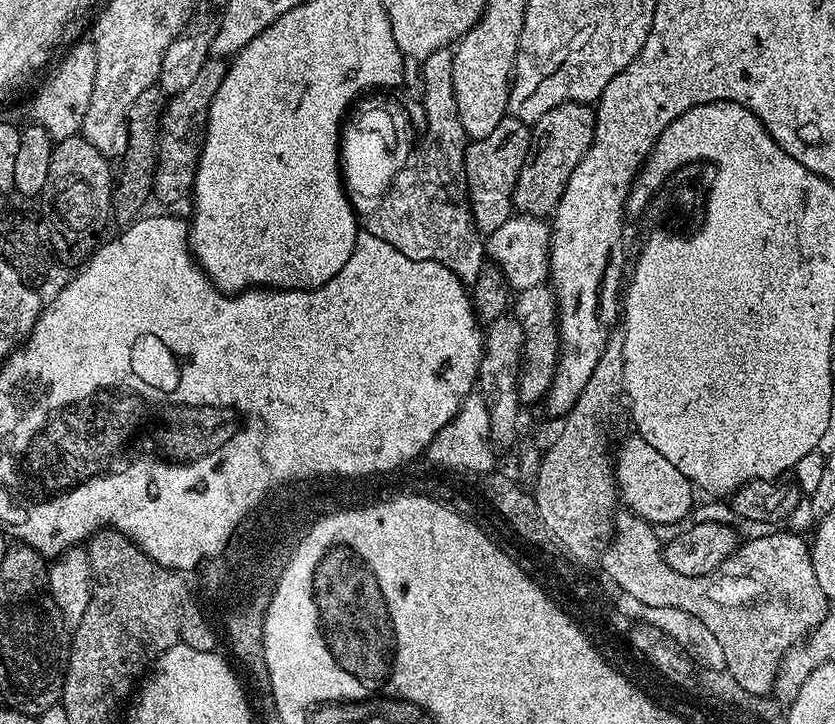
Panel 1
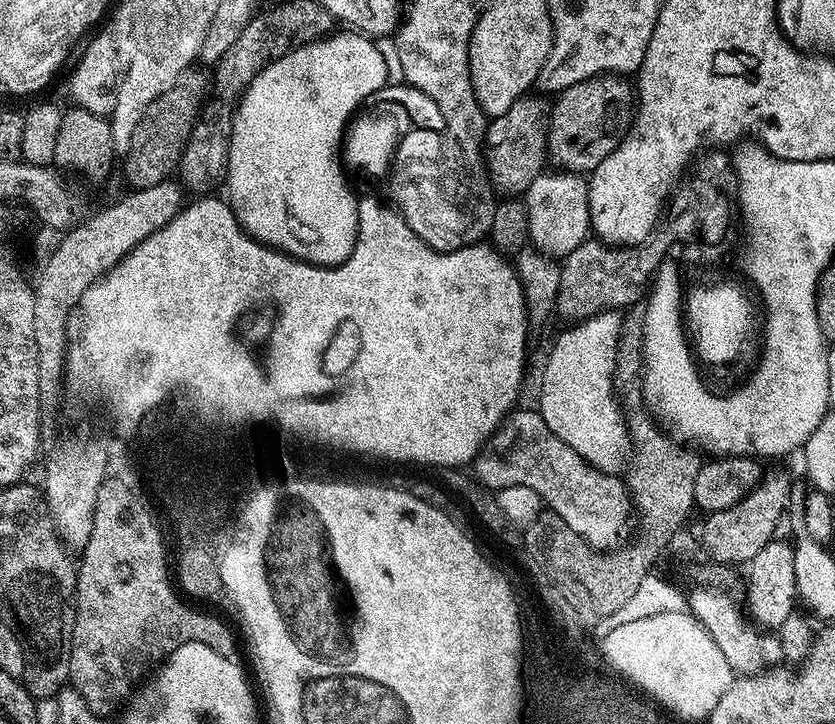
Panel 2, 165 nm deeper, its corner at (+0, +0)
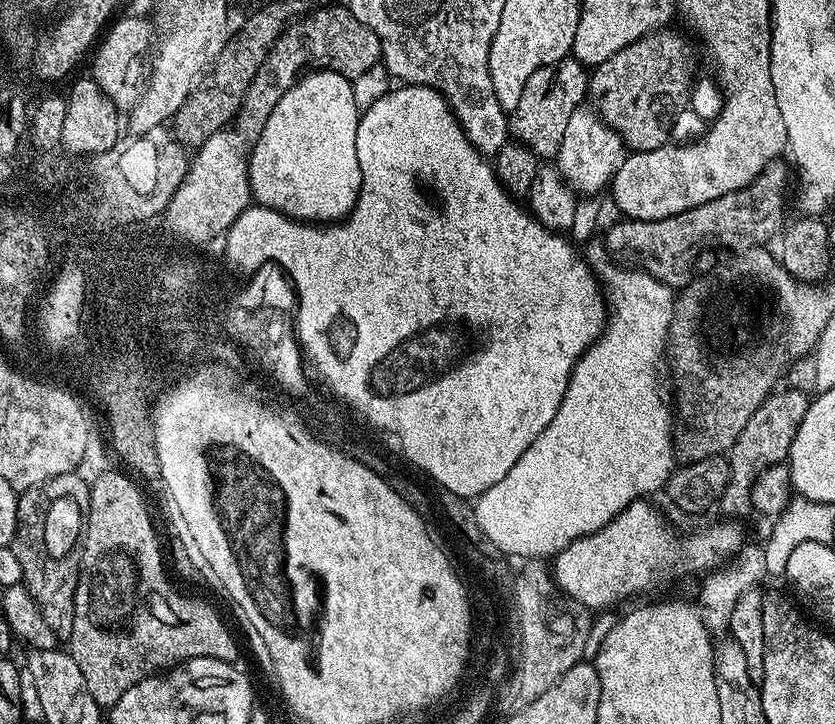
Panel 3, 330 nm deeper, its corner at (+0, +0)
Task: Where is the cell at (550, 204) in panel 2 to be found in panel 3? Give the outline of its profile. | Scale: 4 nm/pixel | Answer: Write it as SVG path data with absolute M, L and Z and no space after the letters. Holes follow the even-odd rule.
M581 106L570 114L570 122L566 125L566 138L562 138L562 146L554 157L555 167L560 169L564 181L572 191L584 198L592 198L609 187L616 172L622 166L626 149L622 138L601 118L600 113L592 106Z

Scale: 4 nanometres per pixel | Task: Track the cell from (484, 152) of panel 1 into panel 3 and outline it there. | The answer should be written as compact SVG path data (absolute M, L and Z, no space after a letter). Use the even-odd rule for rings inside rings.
M575 58L560 60L550 66L542 66L542 70L534 70L526 86L522 90L522 98L518 98L518 106L508 117L508 130L511 139L517 144L525 144L538 158L554 158L562 146L562 138L566 138L566 125L570 122L570 114L585 103L588 96L588 78L590 72L585 65Z

